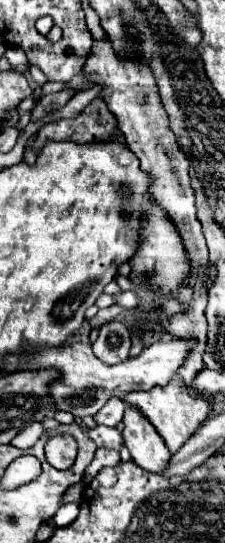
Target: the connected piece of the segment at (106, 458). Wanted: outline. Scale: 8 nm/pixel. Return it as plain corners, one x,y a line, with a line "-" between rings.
98,448
94,460
92,460
90,466
86,468
86,474
84,474
84,480
82,480
82,482
84,482
84,484
90,484
90,480
92,480
104,466
112,466
112,464
120,464
118,452
108,450
108,448

